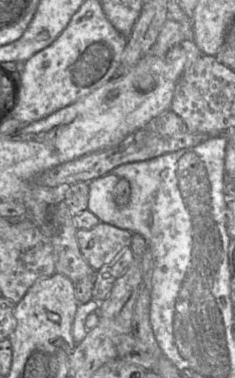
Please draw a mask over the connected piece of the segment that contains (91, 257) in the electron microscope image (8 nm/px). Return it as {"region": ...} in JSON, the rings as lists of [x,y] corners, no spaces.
{"region":[[[99,222],[91,229],[77,229],[76,238],[87,263],[96,271],[129,247],[132,232]]]}

